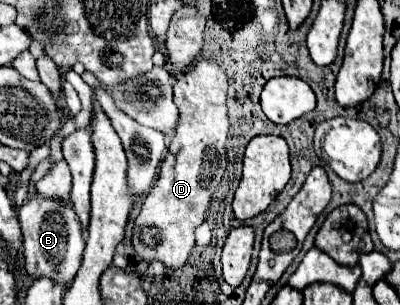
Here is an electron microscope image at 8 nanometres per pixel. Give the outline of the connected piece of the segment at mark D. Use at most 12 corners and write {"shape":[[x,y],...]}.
{"shape":[[227,74],[177,76],[177,132],[133,248],[175,270],[225,172]]}

